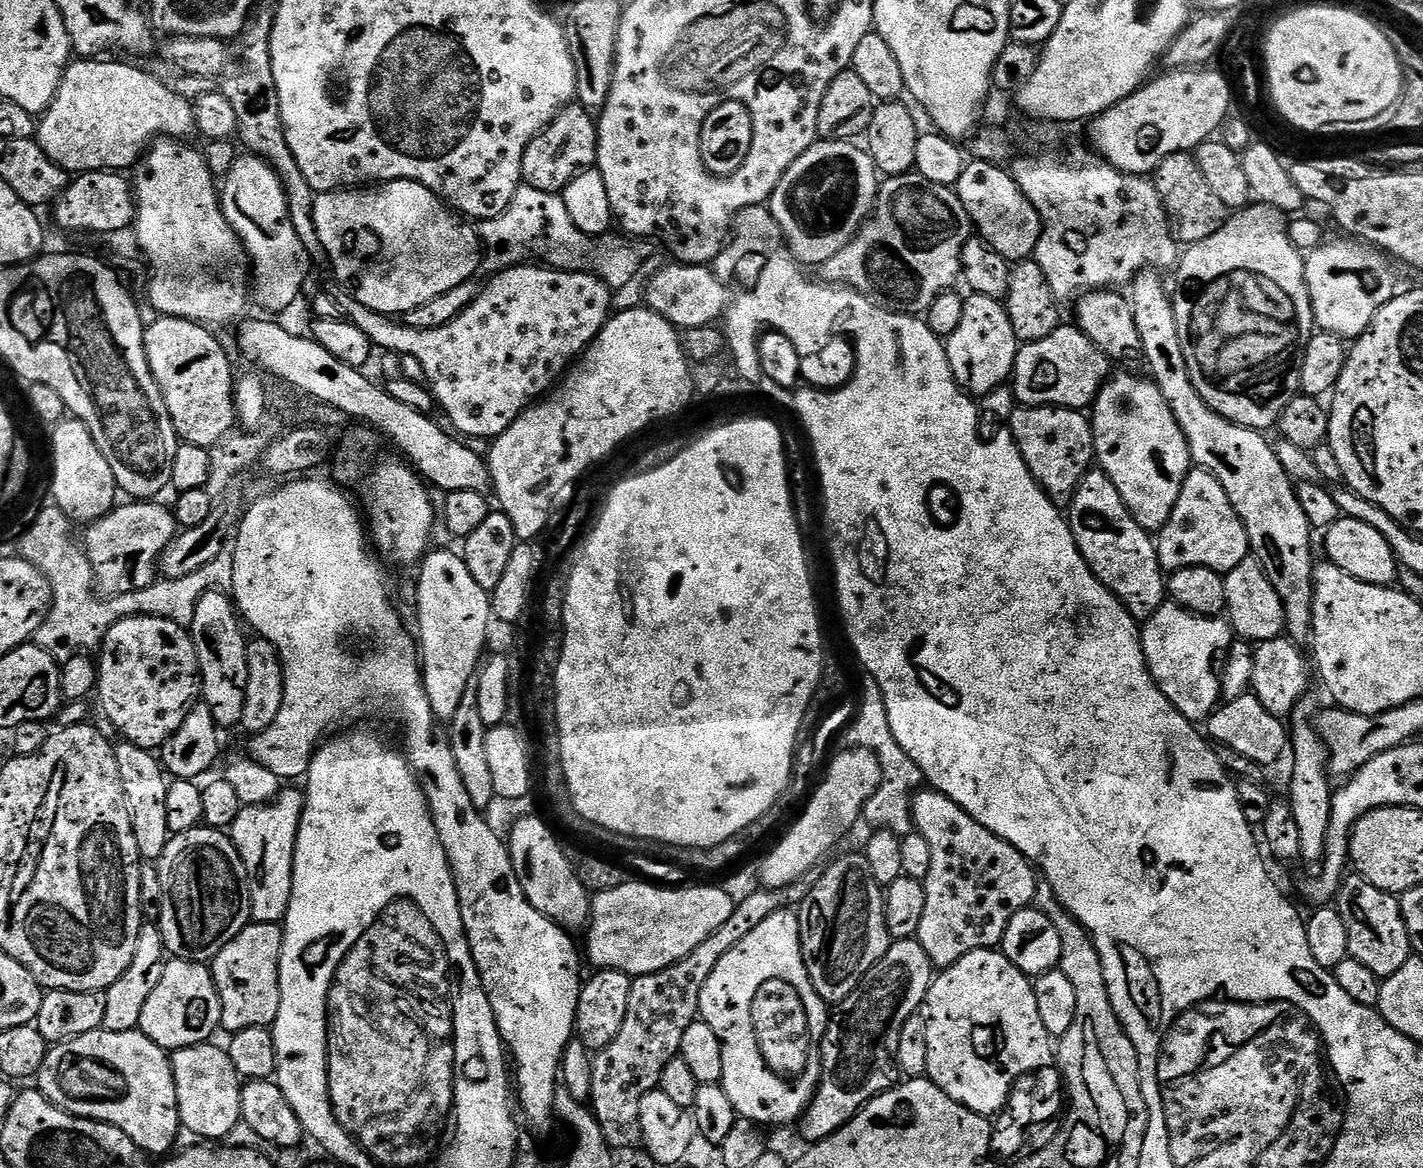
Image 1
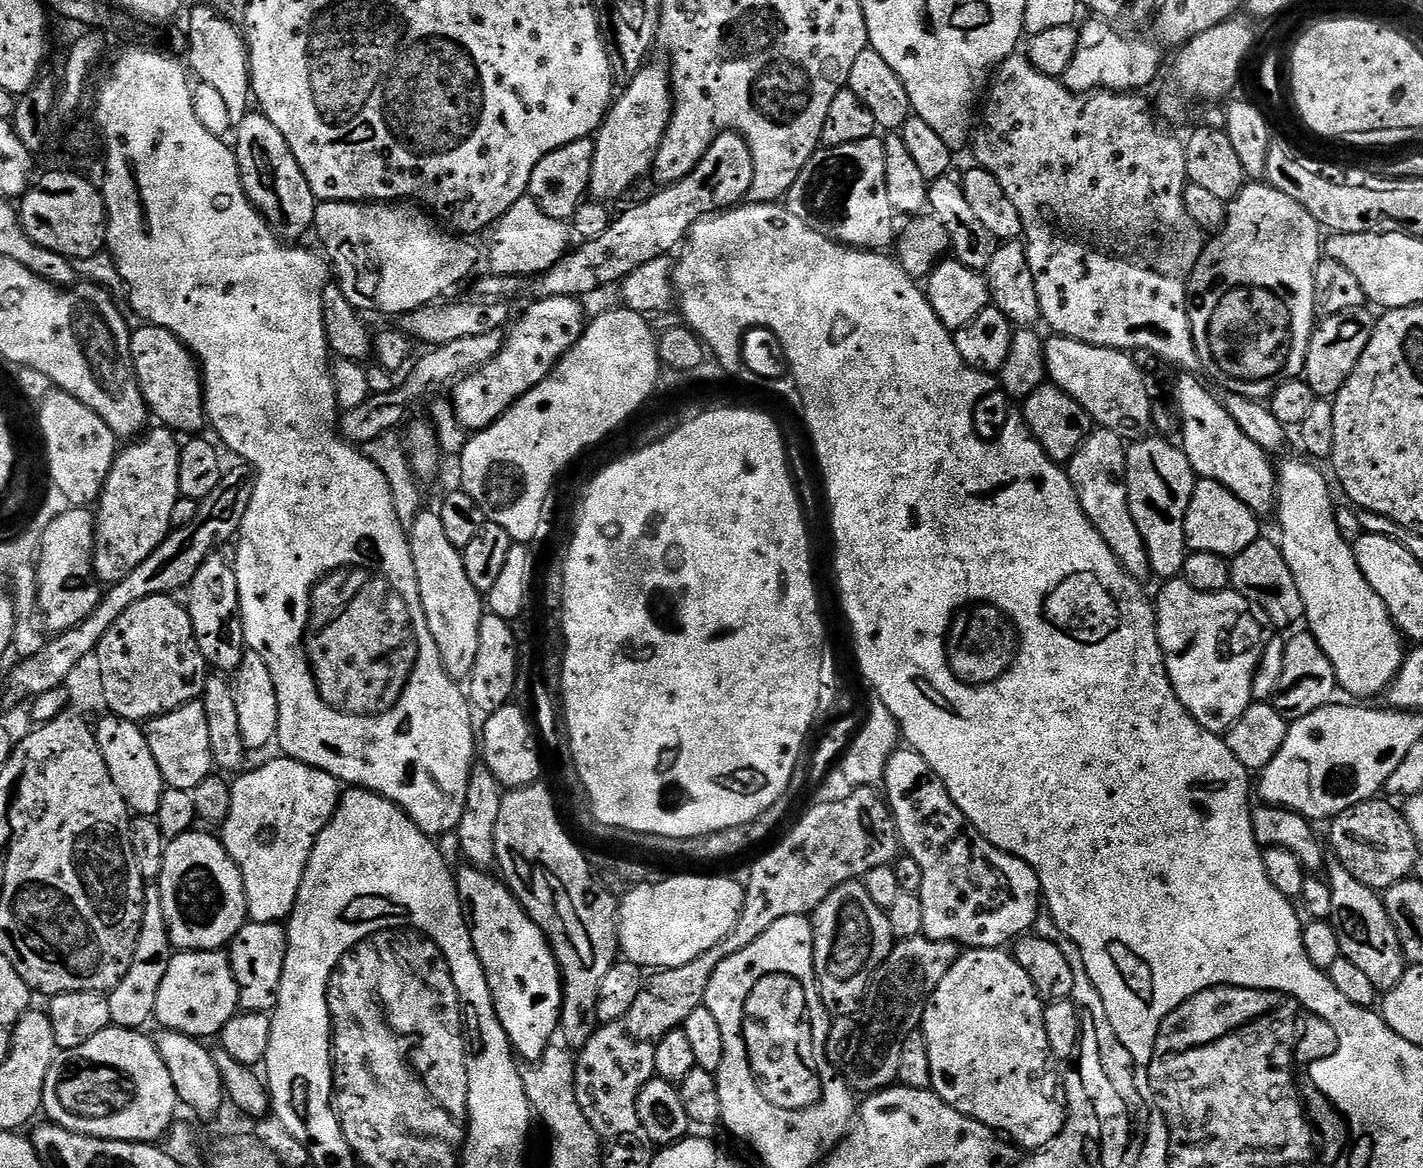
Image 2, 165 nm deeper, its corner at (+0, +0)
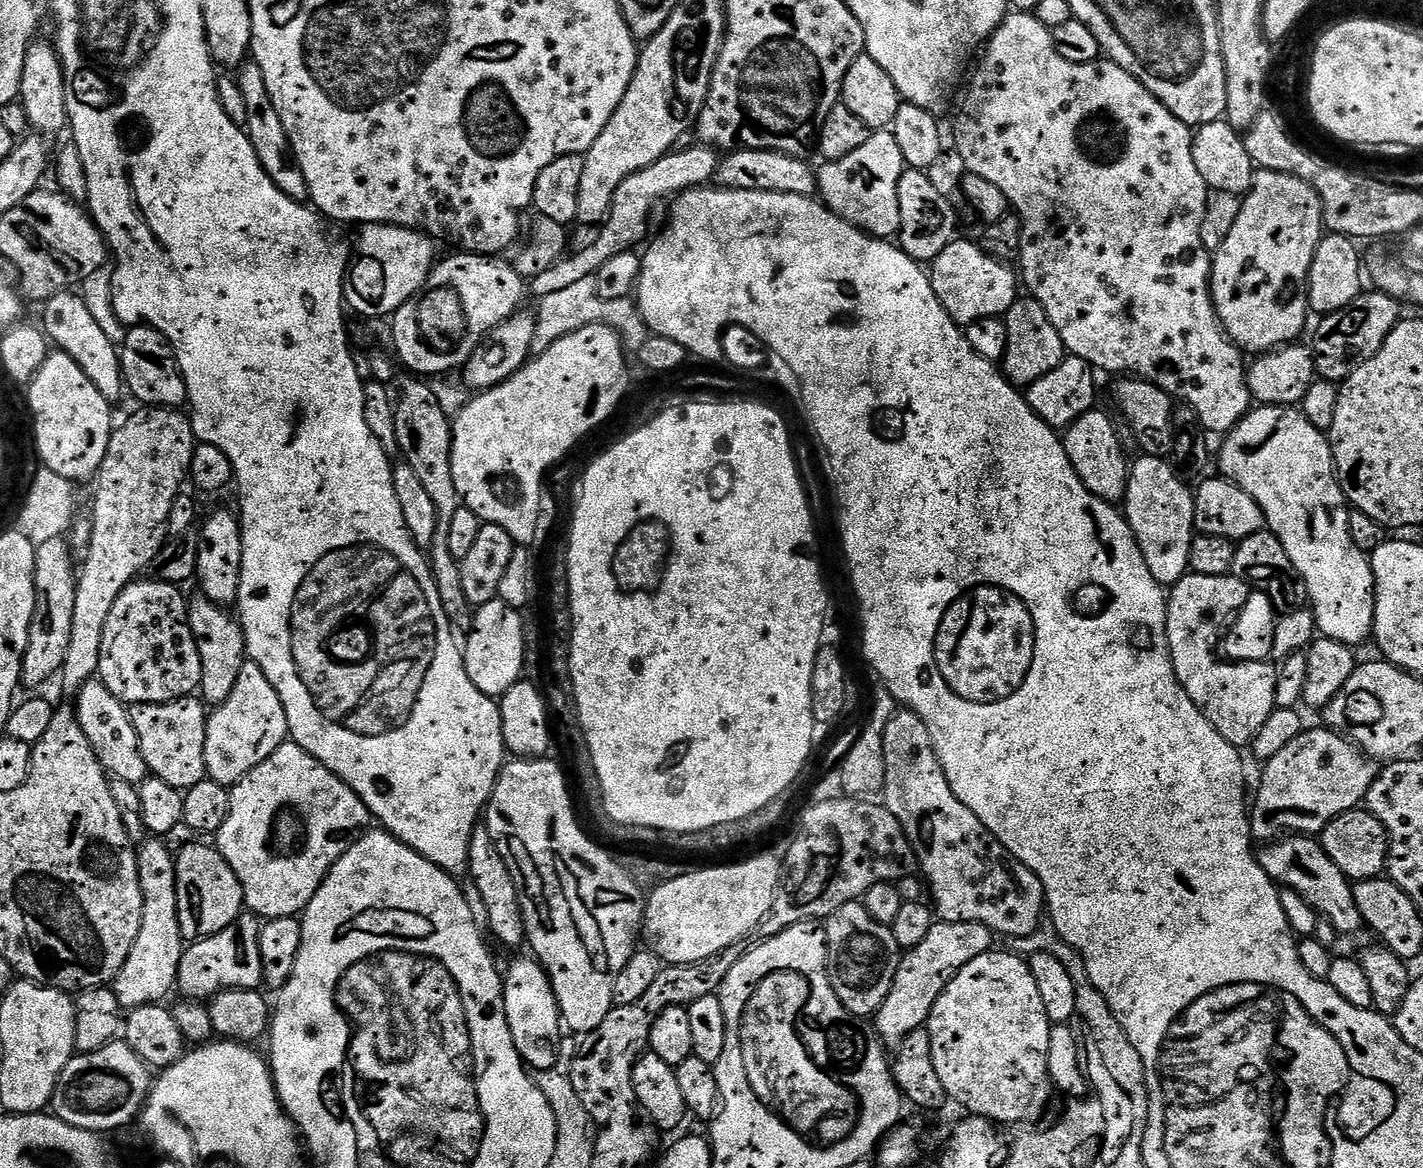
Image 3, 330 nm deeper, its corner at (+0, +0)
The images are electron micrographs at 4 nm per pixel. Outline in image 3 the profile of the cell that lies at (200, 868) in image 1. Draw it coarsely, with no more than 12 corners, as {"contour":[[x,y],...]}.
{"contour":[[215,847],[175,853],[178,922],[204,940],[242,915],[244,891]]}

